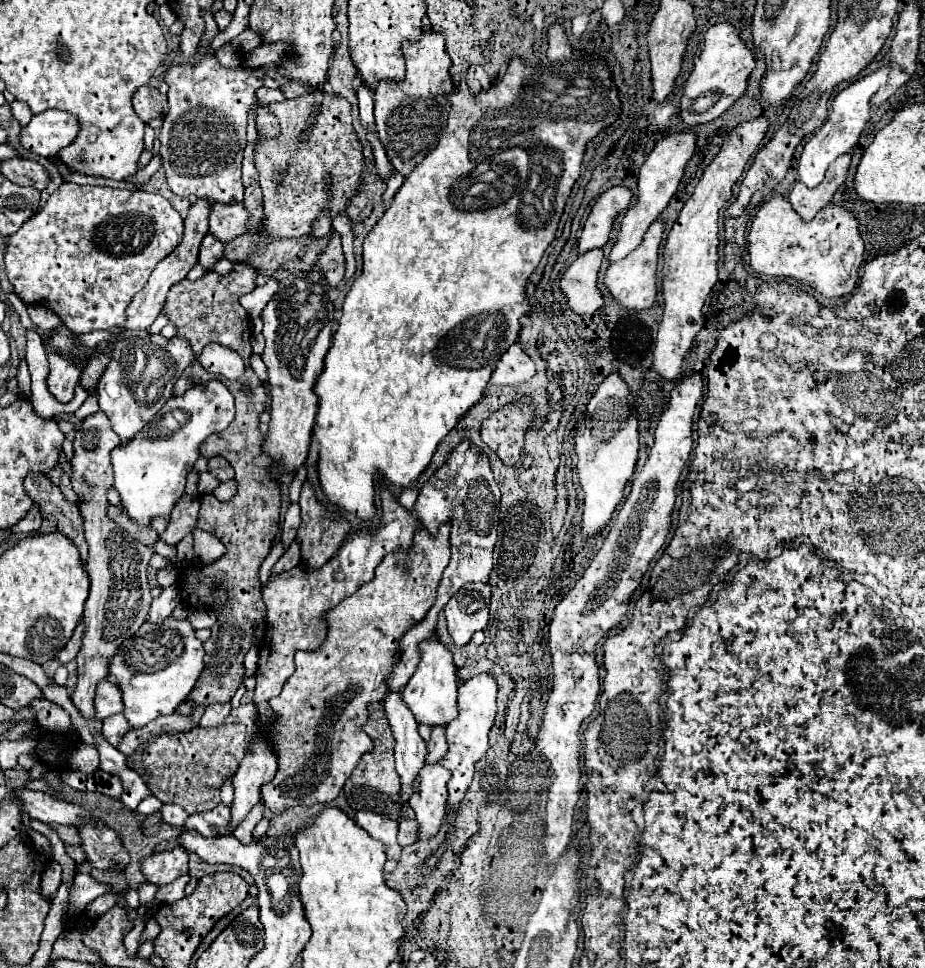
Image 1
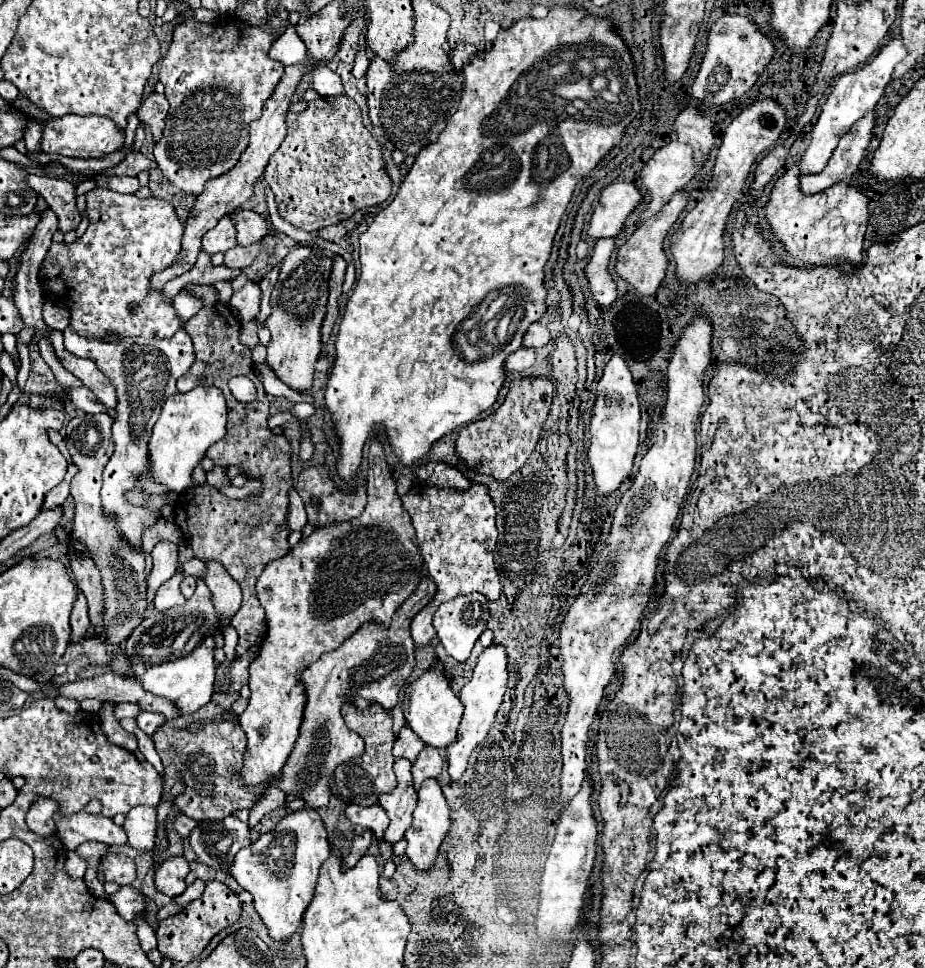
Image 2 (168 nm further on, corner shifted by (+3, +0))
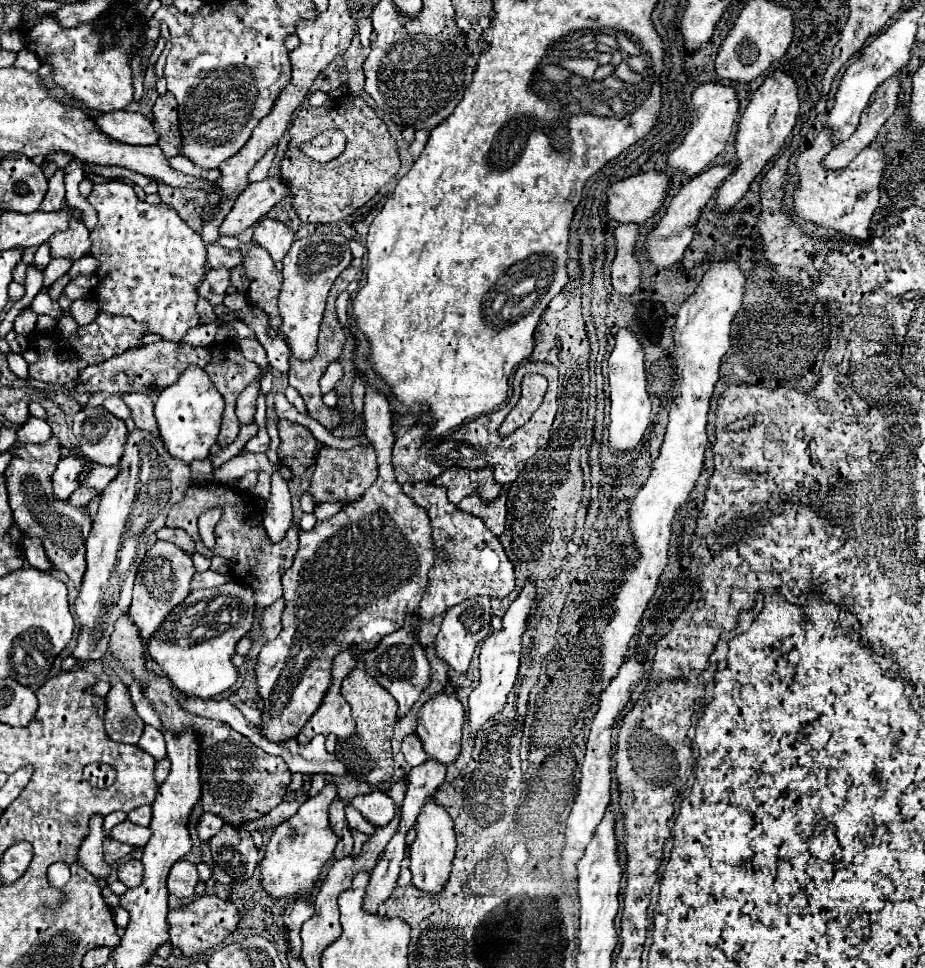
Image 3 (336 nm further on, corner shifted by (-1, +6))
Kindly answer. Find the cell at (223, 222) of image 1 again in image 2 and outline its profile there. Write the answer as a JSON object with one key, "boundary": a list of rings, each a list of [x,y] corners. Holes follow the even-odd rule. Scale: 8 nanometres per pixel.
{"boundary":[[[235,210],[235,226],[237,226],[237,240],[241,246],[251,246],[265,236],[269,236],[267,220],[251,210]]]}

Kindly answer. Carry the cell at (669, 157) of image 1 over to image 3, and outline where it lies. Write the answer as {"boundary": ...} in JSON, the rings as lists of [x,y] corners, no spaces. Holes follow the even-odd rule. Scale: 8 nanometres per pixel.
{"boundary":[[[717,82],[699,86],[691,96],[691,104],[693,104],[693,124],[685,134],[681,146],[675,148],[667,158],[669,168],[679,170],[685,178],[693,178],[695,174],[703,172],[713,162],[713,158],[723,152],[739,110],[735,90],[731,86],[723,86]]]}

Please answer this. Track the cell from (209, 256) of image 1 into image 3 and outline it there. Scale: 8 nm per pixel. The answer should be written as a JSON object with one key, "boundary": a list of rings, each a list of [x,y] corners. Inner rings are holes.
{"boundary":[[[267,178],[263,182],[253,182],[235,200],[231,212],[225,216],[223,224],[219,226],[219,234],[239,236],[243,230],[257,224],[287,194],[289,194],[289,188],[283,180]]]}

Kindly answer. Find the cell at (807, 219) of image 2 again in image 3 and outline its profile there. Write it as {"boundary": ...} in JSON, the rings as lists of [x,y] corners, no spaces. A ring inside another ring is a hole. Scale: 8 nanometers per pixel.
{"boundary":[[[825,128],[815,142],[797,156],[799,184],[793,192],[793,214],[815,226],[845,234],[857,242],[867,242],[871,216],[879,202],[879,182],[885,168],[883,150],[877,146],[865,148],[847,168],[827,172],[821,164],[823,156],[831,150],[831,130]]]}

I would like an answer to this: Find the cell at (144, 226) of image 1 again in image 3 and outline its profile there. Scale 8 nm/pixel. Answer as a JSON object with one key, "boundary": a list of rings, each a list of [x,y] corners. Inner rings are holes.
{"boundary":[[[107,180],[103,184],[95,184],[87,200],[99,214],[99,222],[91,230],[93,244],[89,250],[89,256],[99,260],[99,268],[95,272],[97,284],[91,288],[91,296],[99,304],[99,312],[129,316],[137,322],[143,322],[151,334],[159,334],[169,342],[179,342],[189,328],[201,324],[195,312],[195,288],[203,282],[203,264],[207,258],[201,236],[179,218],[175,208],[169,204],[153,206],[145,200],[139,200],[133,192],[133,186],[123,180]]]}

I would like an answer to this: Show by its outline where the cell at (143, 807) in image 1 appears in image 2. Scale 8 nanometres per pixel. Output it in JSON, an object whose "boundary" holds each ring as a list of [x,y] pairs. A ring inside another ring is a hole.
{"boundary":[[[137,806],[125,816],[125,832],[129,836],[129,846],[137,852],[149,852],[155,840],[155,826],[157,826],[157,810]]]}

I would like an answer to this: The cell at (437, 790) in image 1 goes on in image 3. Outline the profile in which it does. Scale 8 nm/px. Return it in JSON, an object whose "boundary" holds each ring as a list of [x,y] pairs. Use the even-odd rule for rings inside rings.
{"boundary":[[[427,798],[423,804],[423,810],[417,818],[415,832],[417,832],[417,838],[409,846],[409,860],[411,860],[409,870],[413,874],[413,884],[425,892],[439,892],[449,878],[451,860],[455,854],[453,820],[447,814],[447,810],[435,802],[435,798]]]}

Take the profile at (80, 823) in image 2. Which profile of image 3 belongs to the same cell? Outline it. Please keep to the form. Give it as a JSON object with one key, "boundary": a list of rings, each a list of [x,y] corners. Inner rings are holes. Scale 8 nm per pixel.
{"boundary":[[[125,820],[125,822],[111,828],[109,838],[117,840],[117,842],[131,844],[131,846],[145,846],[149,840],[149,834],[151,834],[149,828],[141,828],[141,826],[135,826],[133,822]]]}

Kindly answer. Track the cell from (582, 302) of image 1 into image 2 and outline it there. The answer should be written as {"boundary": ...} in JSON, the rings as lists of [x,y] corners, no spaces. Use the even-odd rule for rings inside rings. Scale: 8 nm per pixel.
{"boundary":[[[603,238],[597,240],[593,248],[593,256],[589,264],[585,266],[585,274],[591,286],[591,292],[599,306],[611,306],[617,298],[617,282],[609,274],[609,258],[615,250],[615,238]]]}

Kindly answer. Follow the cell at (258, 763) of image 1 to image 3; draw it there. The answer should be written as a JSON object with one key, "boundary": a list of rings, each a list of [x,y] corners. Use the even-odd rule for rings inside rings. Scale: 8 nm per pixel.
{"boundary":[[[375,390],[365,392],[365,436],[377,452],[379,476],[365,492],[365,496],[353,504],[343,506],[339,514],[329,520],[317,522],[313,530],[299,534],[299,550],[295,554],[293,566],[283,572],[283,630],[281,634],[267,642],[257,658],[255,680],[259,696],[265,706],[261,710],[261,732],[267,740],[283,742],[293,740],[311,714],[319,708],[327,688],[331,686],[331,662],[347,646],[357,646],[359,650],[373,648],[383,636],[399,630],[403,626],[405,614],[415,614],[419,600],[427,588],[427,572],[433,568],[437,556],[443,552],[435,550],[431,540],[431,526],[427,512],[419,508],[409,496],[403,494],[395,480],[391,466],[391,448],[395,442],[393,434],[393,414],[383,394]]]}

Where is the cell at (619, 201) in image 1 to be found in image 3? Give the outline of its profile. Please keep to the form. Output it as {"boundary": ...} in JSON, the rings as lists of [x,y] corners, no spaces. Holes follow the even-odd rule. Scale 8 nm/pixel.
{"boundary":[[[655,170],[623,178],[609,188],[605,212],[615,222],[643,224],[663,204],[667,188],[669,176]]]}

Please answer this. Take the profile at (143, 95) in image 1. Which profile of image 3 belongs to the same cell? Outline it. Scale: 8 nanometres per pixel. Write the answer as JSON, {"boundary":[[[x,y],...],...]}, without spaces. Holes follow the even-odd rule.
{"boundary":[[[165,92],[157,98],[153,106],[155,132],[159,134],[157,146],[163,150],[163,156],[173,158],[179,154],[179,120],[177,120],[177,102],[171,92]]]}

